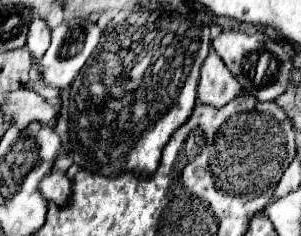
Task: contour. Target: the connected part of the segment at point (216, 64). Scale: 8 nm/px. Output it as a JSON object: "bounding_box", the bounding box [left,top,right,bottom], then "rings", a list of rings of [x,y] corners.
{"bounding_box":[198,52,240,106],"rings":[[[210,52],[200,72],[198,102],[208,106],[224,106],[232,98],[236,98],[238,92],[240,92],[238,80],[232,76],[232,72],[228,72],[220,56],[216,56],[216,52]]]}

